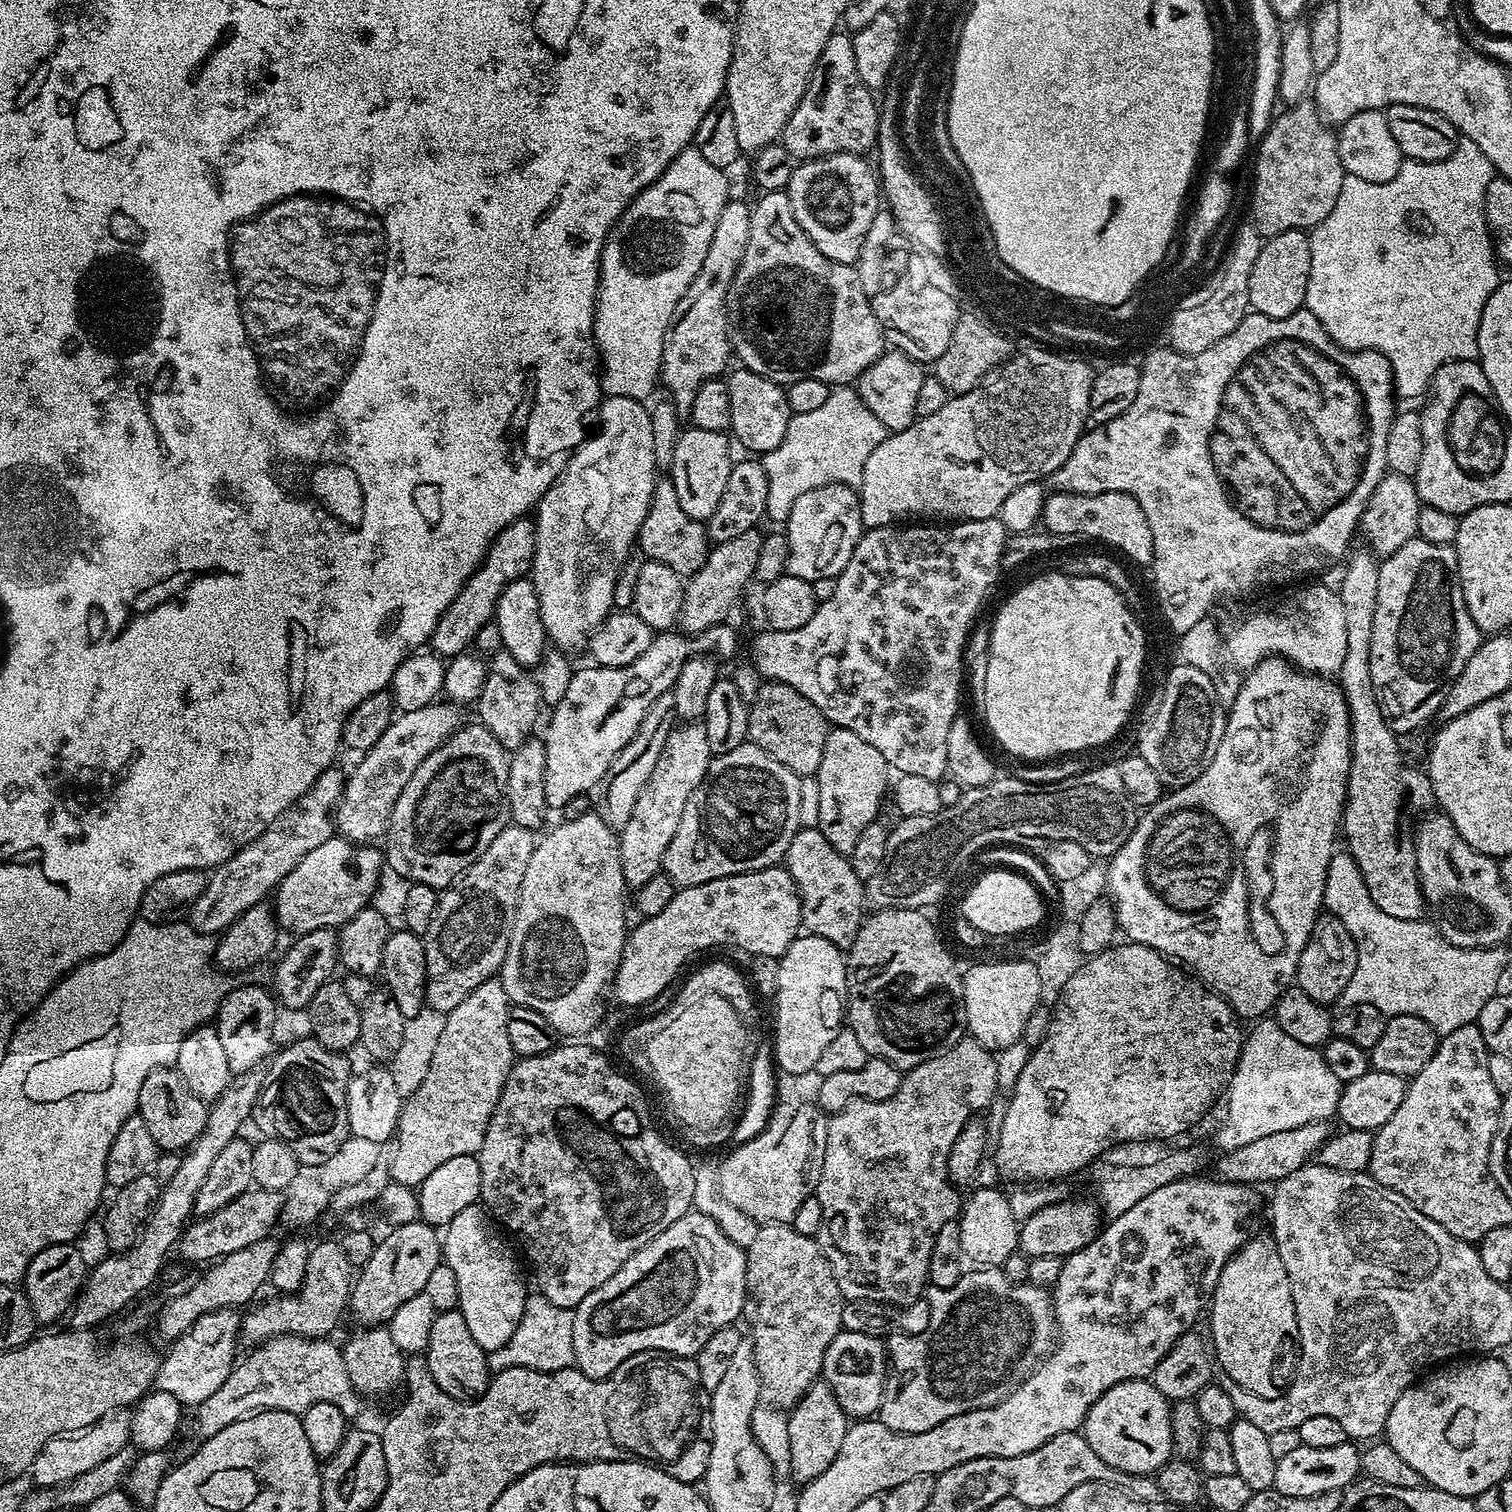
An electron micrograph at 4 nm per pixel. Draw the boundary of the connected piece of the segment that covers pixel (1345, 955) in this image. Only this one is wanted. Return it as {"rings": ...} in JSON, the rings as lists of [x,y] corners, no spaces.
{"rings":[[[1321,914],[1316,917],[1316,925],[1298,958],[1296,967],[1295,987],[1301,988],[1314,1002],[1332,1006],[1344,995],[1350,978],[1354,978],[1354,970],[1358,962],[1358,950],[1350,930],[1331,914]]]}

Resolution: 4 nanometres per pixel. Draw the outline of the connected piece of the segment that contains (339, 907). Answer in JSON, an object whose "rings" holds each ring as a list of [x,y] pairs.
{"rings":[[[339,834],[333,836],[322,846],[317,846],[282,878],[282,882],[276,888],[274,893],[274,911],[276,913],[276,923],[281,929],[284,928],[291,934],[309,932],[310,930],[322,930],[323,928],[339,929],[358,910],[369,907],[373,903],[373,896],[376,888],[379,886],[380,874],[386,867],[386,857],[379,847],[373,846],[368,842],[357,842],[347,840],[346,837]]]}

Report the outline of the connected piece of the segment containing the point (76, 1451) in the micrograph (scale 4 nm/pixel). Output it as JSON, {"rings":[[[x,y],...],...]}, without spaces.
{"rings":[[[121,1410],[103,1416],[98,1422],[78,1432],[53,1436],[42,1446],[42,1450],[38,1450],[34,1458],[30,1469],[30,1477],[32,1476],[33,1480],[31,1483],[41,1488],[57,1488],[59,1484],[69,1484],[80,1474],[85,1474],[88,1470],[93,1470],[94,1466],[101,1465],[103,1461],[117,1454],[118,1450],[130,1444],[129,1421],[129,1413]]]}

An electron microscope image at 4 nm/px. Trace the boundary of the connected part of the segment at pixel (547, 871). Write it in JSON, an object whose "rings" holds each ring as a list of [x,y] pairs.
{"rings":[[[595,811],[588,812],[585,816],[576,816],[573,820],[558,825],[553,832],[539,837],[534,854],[530,854],[530,863],[526,866],[526,878],[522,878],[522,890],[518,898],[518,910],[514,914],[514,926],[508,939],[506,958],[498,973],[498,979],[502,982],[513,1005],[538,1010],[538,1014],[542,1014],[542,1018],[546,1018],[546,1022],[550,1022],[550,1026],[554,1026],[556,1033],[564,1038],[587,1037],[584,1036],[587,1032],[592,1032],[599,1026],[600,1019],[604,1016],[604,992],[606,996],[612,981],[616,978],[616,971],[624,953],[624,942],[630,931],[630,924],[624,921],[624,892],[626,893],[626,885],[622,874],[622,858],[617,833]]]}

